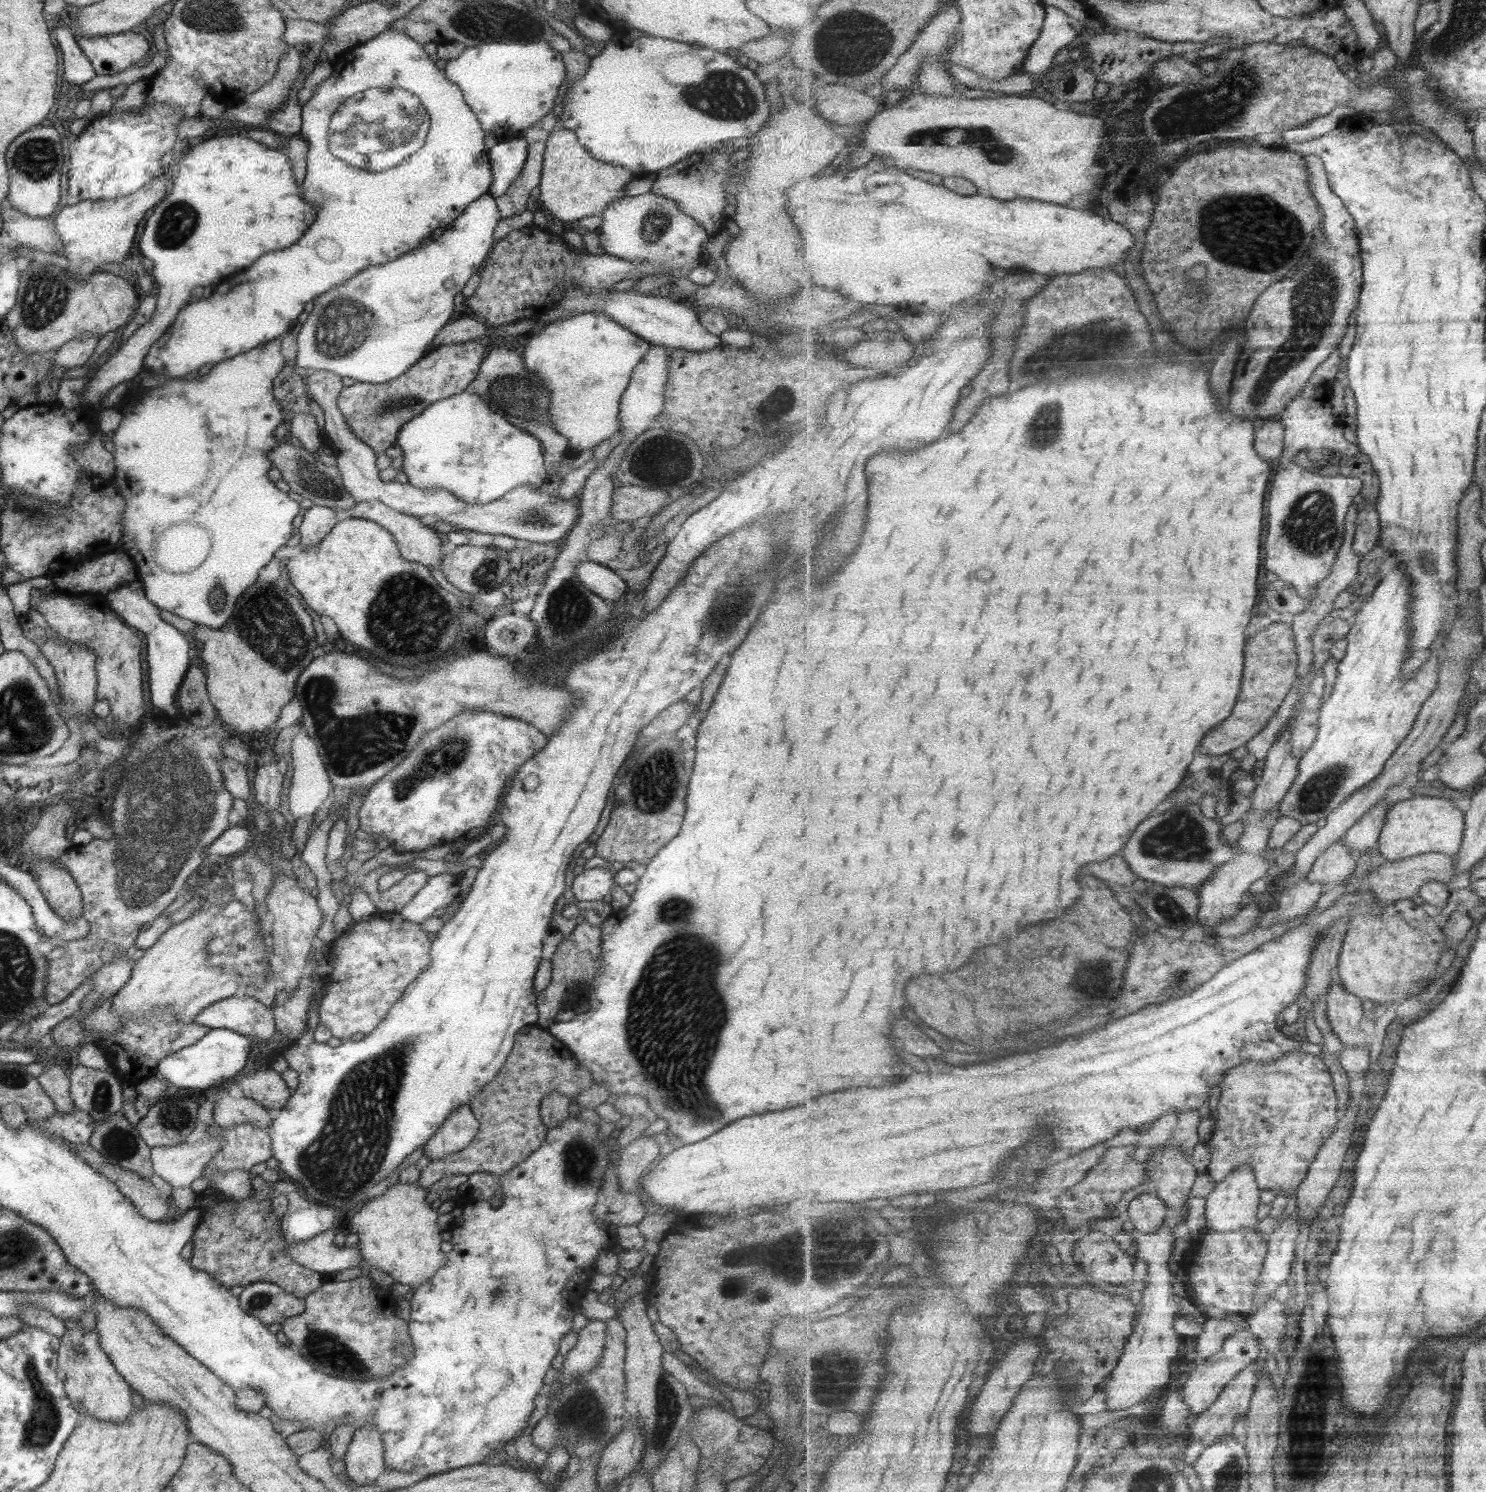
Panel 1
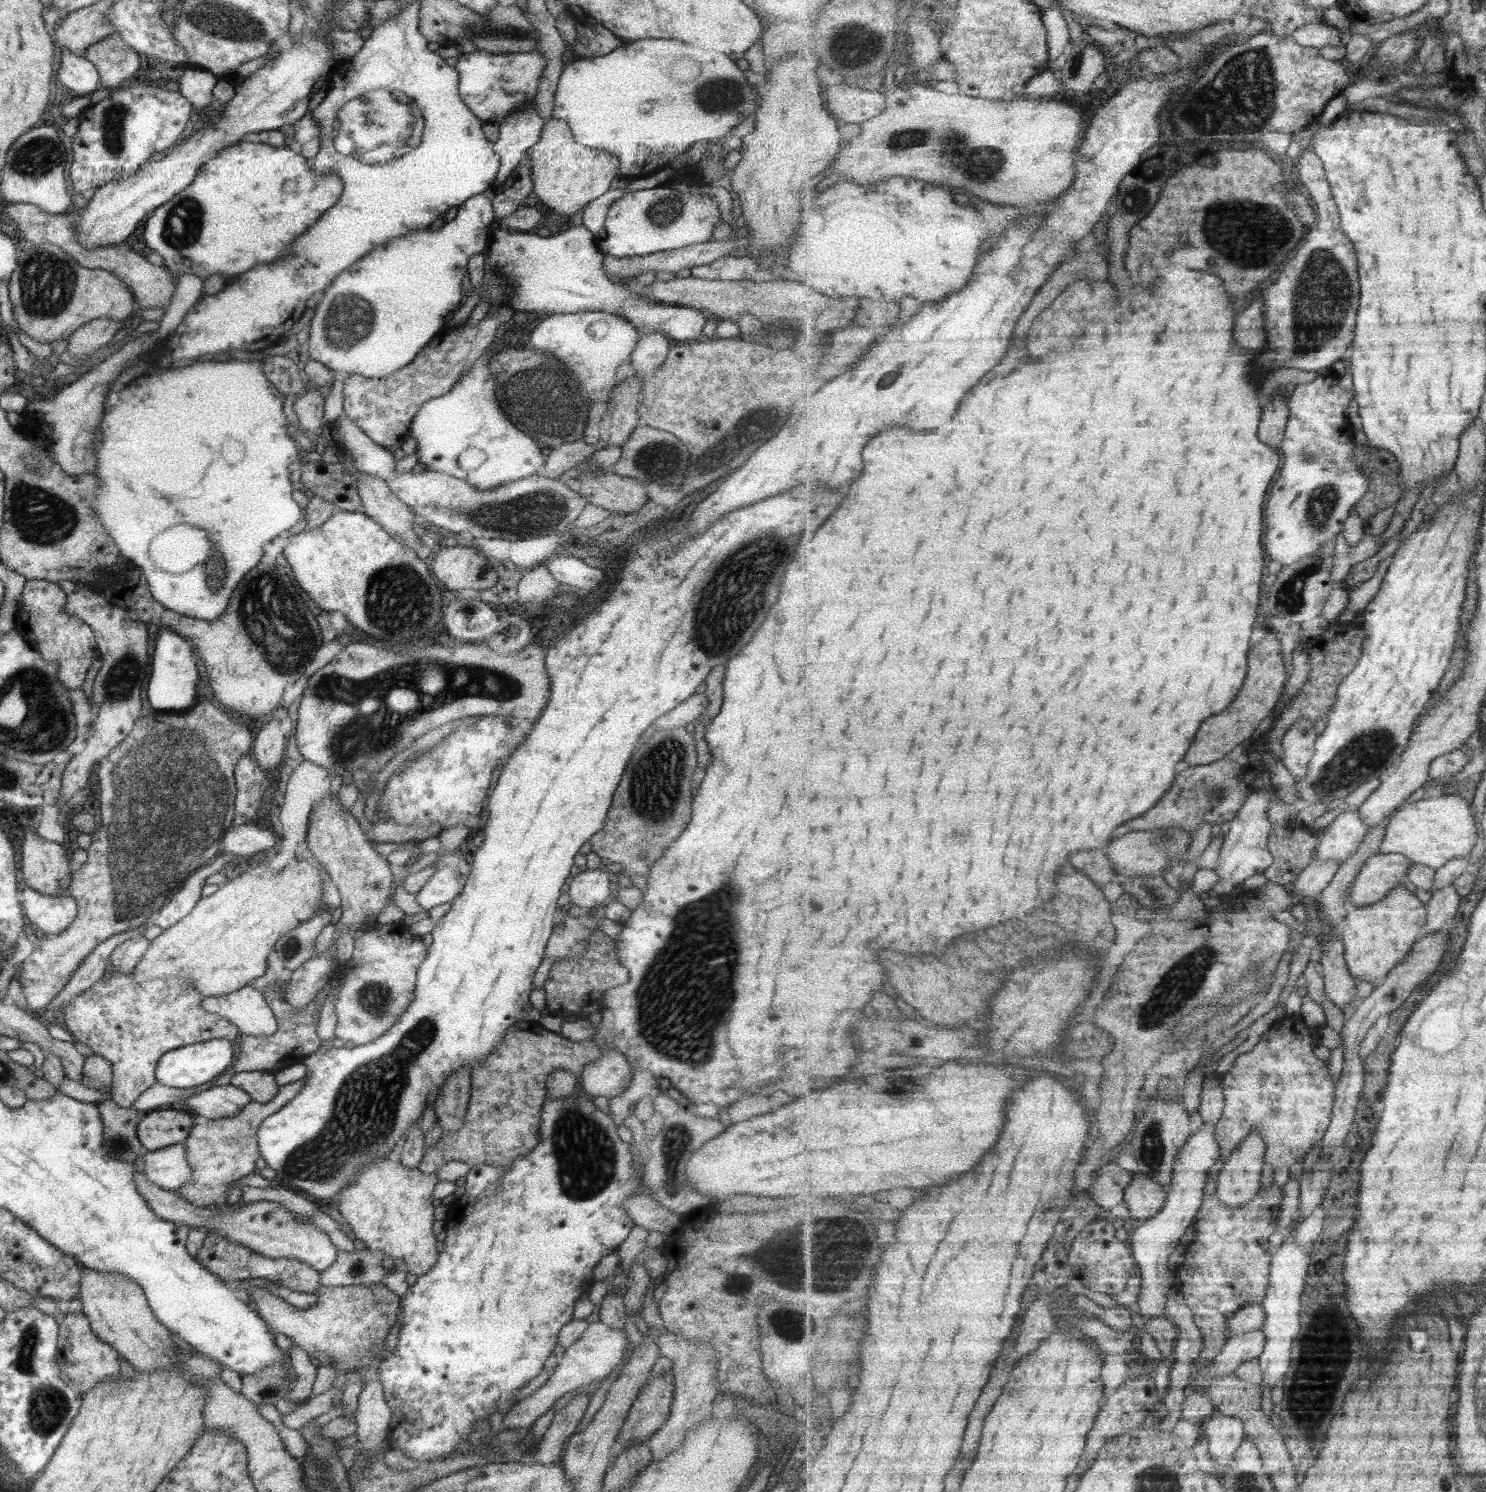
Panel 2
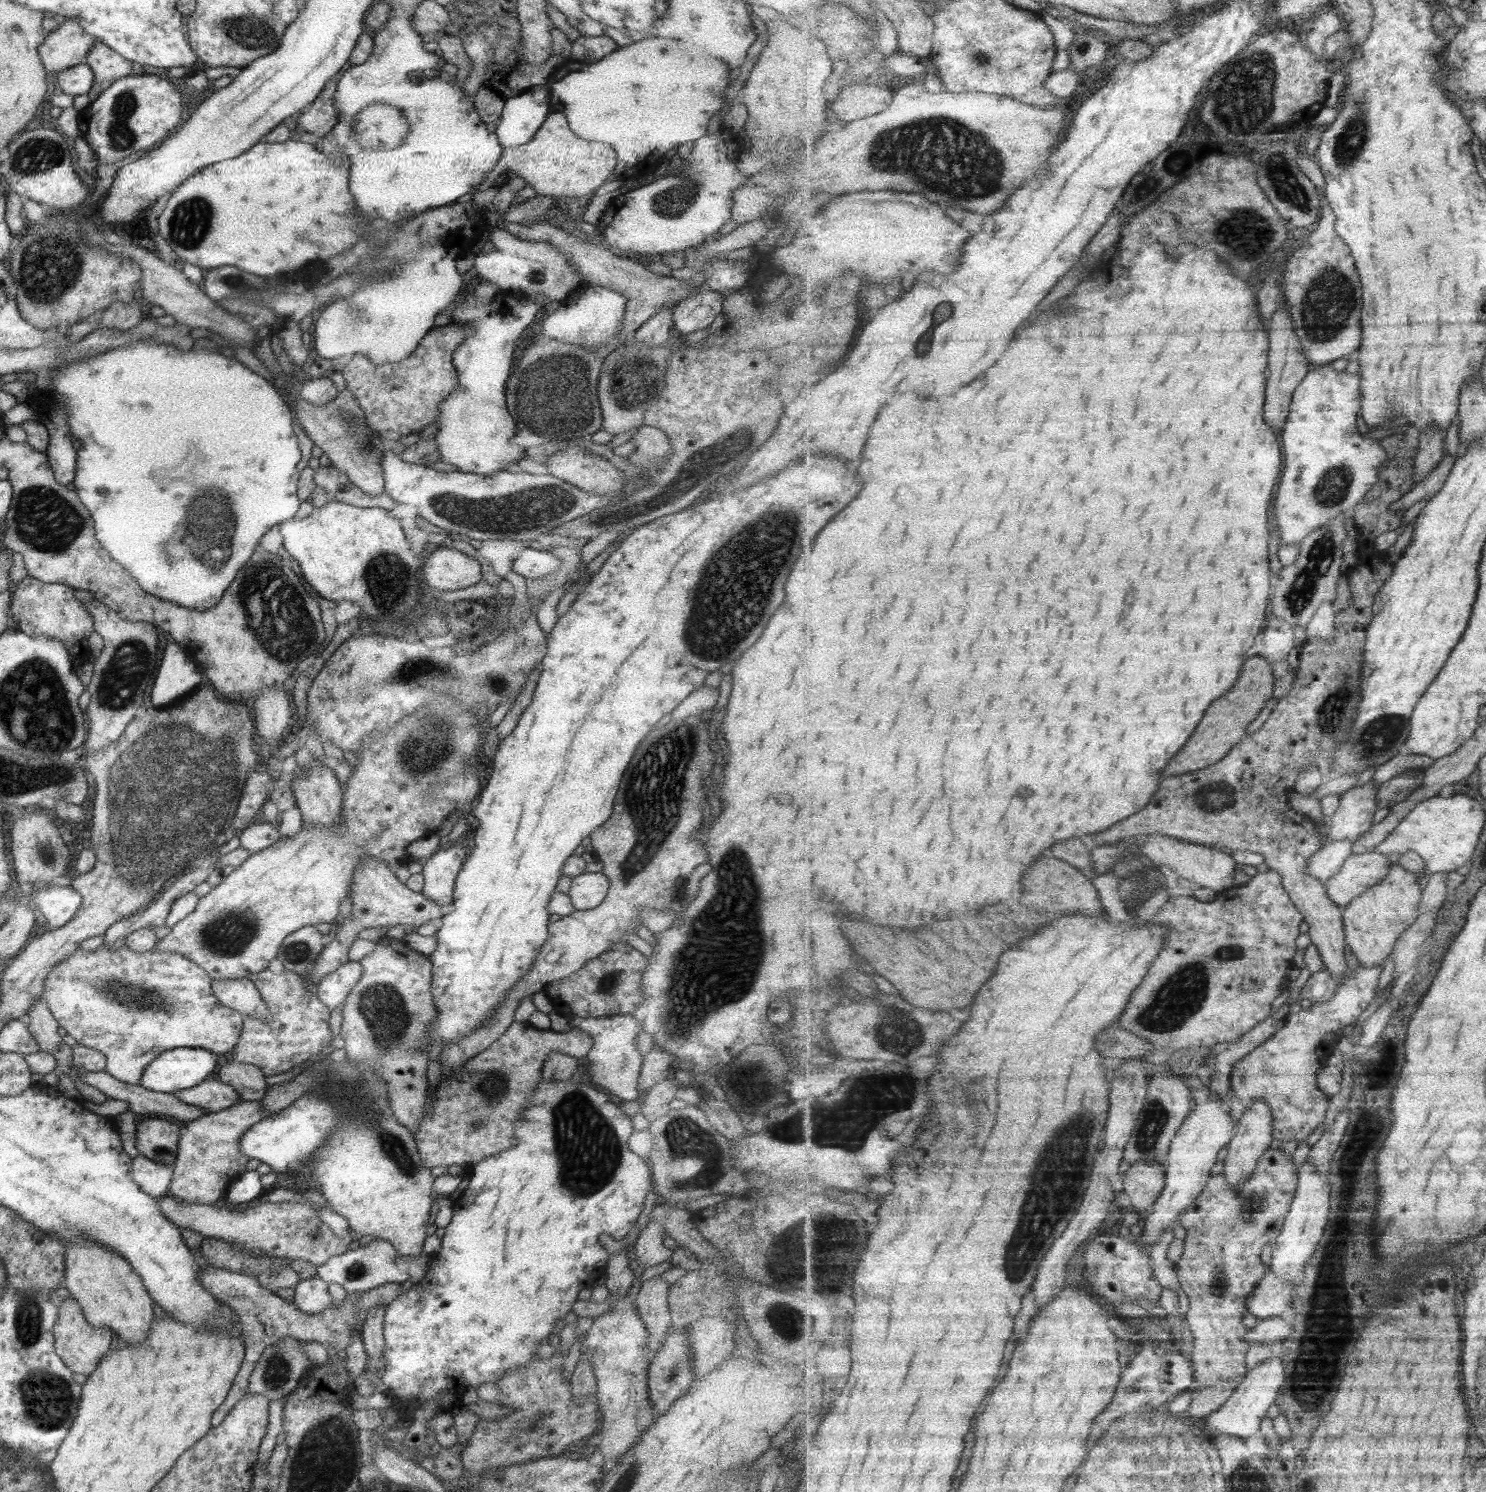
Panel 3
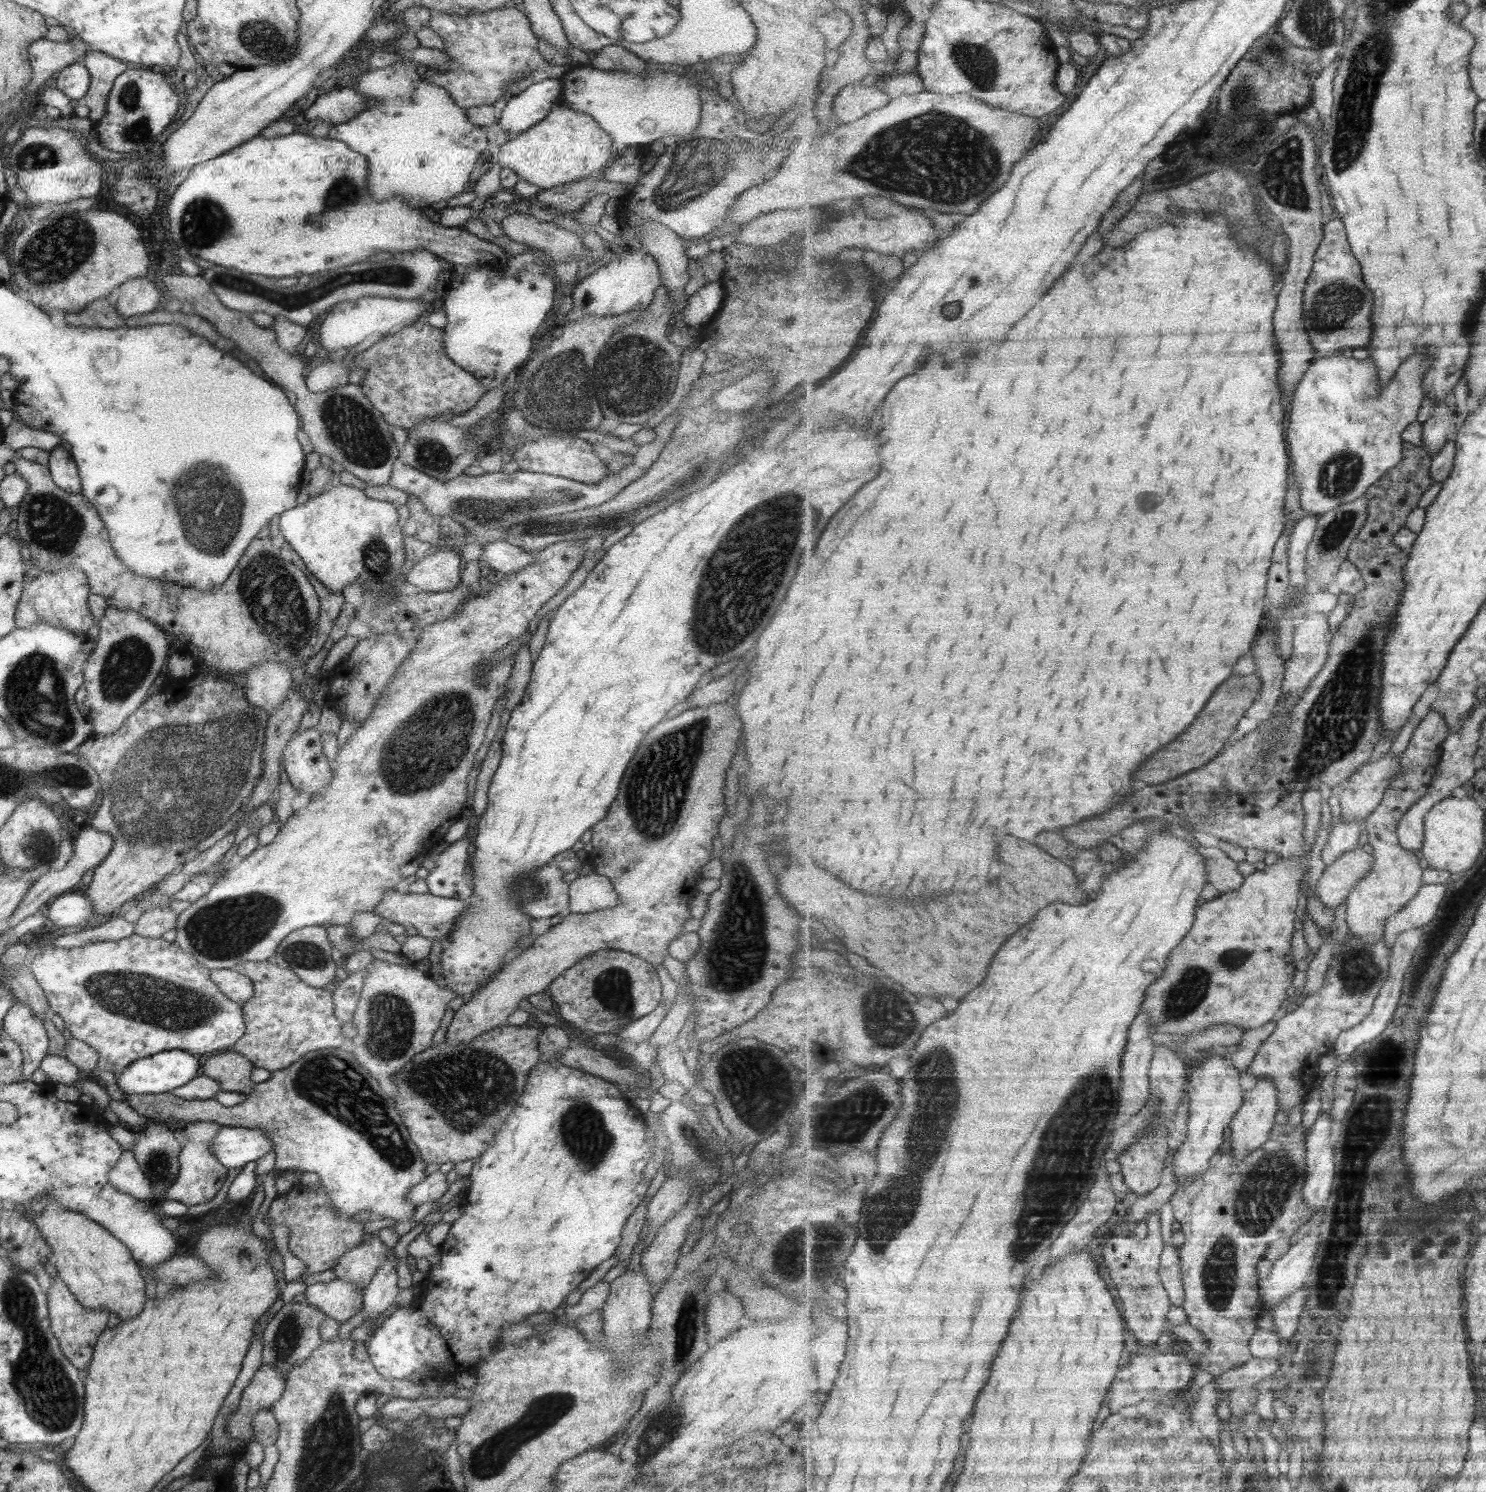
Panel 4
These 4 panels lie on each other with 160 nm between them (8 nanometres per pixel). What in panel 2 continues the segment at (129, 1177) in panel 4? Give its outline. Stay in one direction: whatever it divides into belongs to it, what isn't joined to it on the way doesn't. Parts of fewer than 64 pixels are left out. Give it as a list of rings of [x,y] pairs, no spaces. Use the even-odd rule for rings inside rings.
[[[182,1143],[147,1151],[141,1160],[144,1162],[143,1174],[147,1180],[161,1190],[176,1192],[191,1176],[186,1150]]]

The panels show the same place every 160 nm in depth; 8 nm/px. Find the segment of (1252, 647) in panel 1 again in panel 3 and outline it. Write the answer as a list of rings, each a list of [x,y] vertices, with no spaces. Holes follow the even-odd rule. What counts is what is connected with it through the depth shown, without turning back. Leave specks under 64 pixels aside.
[[[1254,655],[1249,660],[1246,659],[1243,674],[1240,674],[1236,685],[1231,689],[1231,692],[1219,698],[1206,711],[1200,726],[1193,734],[1193,738],[1189,740],[1191,744],[1185,744],[1181,752],[1173,757],[1163,773],[1164,776],[1193,773],[1208,766],[1216,765],[1220,760],[1227,757],[1227,754],[1247,736],[1247,726],[1261,714],[1261,710],[1271,700],[1273,684],[1275,684],[1273,668],[1266,658]]]

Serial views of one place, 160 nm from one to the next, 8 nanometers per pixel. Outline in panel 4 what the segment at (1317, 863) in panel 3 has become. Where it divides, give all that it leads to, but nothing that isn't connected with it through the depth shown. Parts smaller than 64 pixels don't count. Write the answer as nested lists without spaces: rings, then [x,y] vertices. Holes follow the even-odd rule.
[[[1343,820],[1333,827],[1327,845],[1322,851],[1323,862],[1327,867],[1332,866],[1343,854],[1359,847],[1359,836],[1363,828],[1363,820]]]

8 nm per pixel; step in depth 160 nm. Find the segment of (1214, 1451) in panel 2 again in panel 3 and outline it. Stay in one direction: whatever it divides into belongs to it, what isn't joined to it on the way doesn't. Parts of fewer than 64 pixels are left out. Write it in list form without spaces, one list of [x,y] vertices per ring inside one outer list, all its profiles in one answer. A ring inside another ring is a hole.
[[[1305,1159],[1303,1166],[1299,1169],[1300,1184],[1297,1187],[1296,1198],[1289,1209],[1284,1229],[1277,1237],[1277,1242],[1272,1248],[1271,1269],[1279,1278],[1283,1280],[1302,1280],[1305,1265],[1313,1257],[1313,1252],[1317,1250],[1319,1240],[1323,1238],[1327,1218],[1329,1218],[1329,1206],[1331,1205],[1332,1189],[1328,1183],[1327,1171],[1323,1171]],[[1278,1355],[1268,1358],[1257,1368],[1248,1371],[1244,1381],[1236,1388],[1233,1396],[1224,1405],[1207,1416],[1201,1424],[1203,1431],[1209,1433],[1211,1437],[1215,1434],[1229,1434],[1232,1438],[1249,1438],[1249,1436],[1259,1434],[1261,1422],[1269,1408],[1276,1404],[1279,1391],[1285,1384],[1285,1365],[1283,1359]]]

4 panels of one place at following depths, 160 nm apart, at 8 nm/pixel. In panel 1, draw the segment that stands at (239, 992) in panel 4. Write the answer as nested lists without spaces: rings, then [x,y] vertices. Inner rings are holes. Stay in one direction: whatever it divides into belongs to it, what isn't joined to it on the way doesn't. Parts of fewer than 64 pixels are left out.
[[[241,992],[205,1007],[192,1022],[207,1028],[227,1029],[264,1040],[276,1034],[271,1008]]]

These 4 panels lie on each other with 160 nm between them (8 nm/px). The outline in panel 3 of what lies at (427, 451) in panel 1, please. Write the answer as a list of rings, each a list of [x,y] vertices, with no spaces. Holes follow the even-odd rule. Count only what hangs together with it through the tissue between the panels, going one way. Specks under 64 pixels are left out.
[[[495,298],[489,306],[477,306],[475,302],[459,302],[459,308],[450,308],[455,323],[469,325],[472,330],[453,351],[451,362],[457,372],[457,387],[442,398],[434,418],[437,432],[433,435],[438,448],[438,460],[455,466],[462,473],[489,476],[505,471],[505,465],[525,456],[525,450],[509,440],[515,436],[517,424],[509,416],[504,399],[505,382],[511,370],[511,358],[515,352],[515,340],[535,316],[535,304],[543,304],[536,298]]]

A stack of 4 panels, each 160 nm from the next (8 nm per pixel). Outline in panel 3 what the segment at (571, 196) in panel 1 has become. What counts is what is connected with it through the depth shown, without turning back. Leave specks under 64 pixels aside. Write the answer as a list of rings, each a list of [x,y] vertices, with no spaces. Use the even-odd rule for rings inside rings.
[[[549,112],[541,123],[533,138],[515,148],[503,148],[497,164],[488,172],[478,189],[467,192],[456,198],[454,202],[470,201],[475,192],[486,190],[493,185],[494,180],[503,172],[514,172],[529,185],[537,195],[549,196],[554,199],[559,196],[575,196],[575,198],[594,194],[595,190],[613,177],[616,165],[615,151],[603,142],[581,140],[567,126],[568,121],[559,112]]]

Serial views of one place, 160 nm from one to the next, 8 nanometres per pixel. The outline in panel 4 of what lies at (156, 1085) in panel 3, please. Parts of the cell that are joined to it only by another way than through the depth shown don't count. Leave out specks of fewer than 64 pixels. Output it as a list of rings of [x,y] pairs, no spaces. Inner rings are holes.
[[[166,1050],[129,1063],[115,1081],[123,1094],[156,1095],[179,1088],[199,1074],[199,1061],[192,1054],[184,1050]]]

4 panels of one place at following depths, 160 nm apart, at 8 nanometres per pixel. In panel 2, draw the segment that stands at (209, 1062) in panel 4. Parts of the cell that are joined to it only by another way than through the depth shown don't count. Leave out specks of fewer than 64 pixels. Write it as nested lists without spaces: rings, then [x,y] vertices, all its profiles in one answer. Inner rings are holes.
[[[240,1072],[230,1076],[230,1085],[247,1093],[252,1101],[265,1104],[278,1093],[278,1084],[271,1072]]]

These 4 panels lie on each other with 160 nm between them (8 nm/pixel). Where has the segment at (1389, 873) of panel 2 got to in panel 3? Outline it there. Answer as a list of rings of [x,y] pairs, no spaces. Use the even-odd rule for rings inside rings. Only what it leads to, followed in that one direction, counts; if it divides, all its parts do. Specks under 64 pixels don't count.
[[[1375,851],[1351,854],[1339,874],[1325,882],[1329,898],[1345,908],[1354,898],[1360,897],[1372,886],[1384,881],[1393,860],[1394,857]]]

